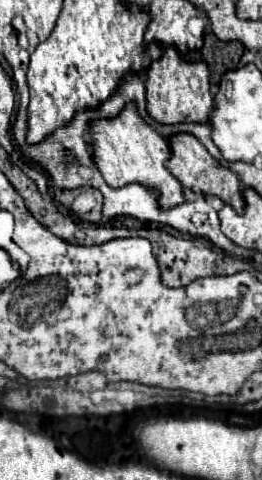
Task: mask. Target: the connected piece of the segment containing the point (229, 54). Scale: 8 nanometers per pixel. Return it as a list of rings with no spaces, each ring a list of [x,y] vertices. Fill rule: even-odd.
[[[208,33],[204,37],[204,47],[200,49],[204,61],[210,67],[212,73],[212,83],[218,83],[220,77],[228,71],[228,69],[236,69],[238,61],[244,53],[244,45],[238,41],[220,41],[216,35]]]

